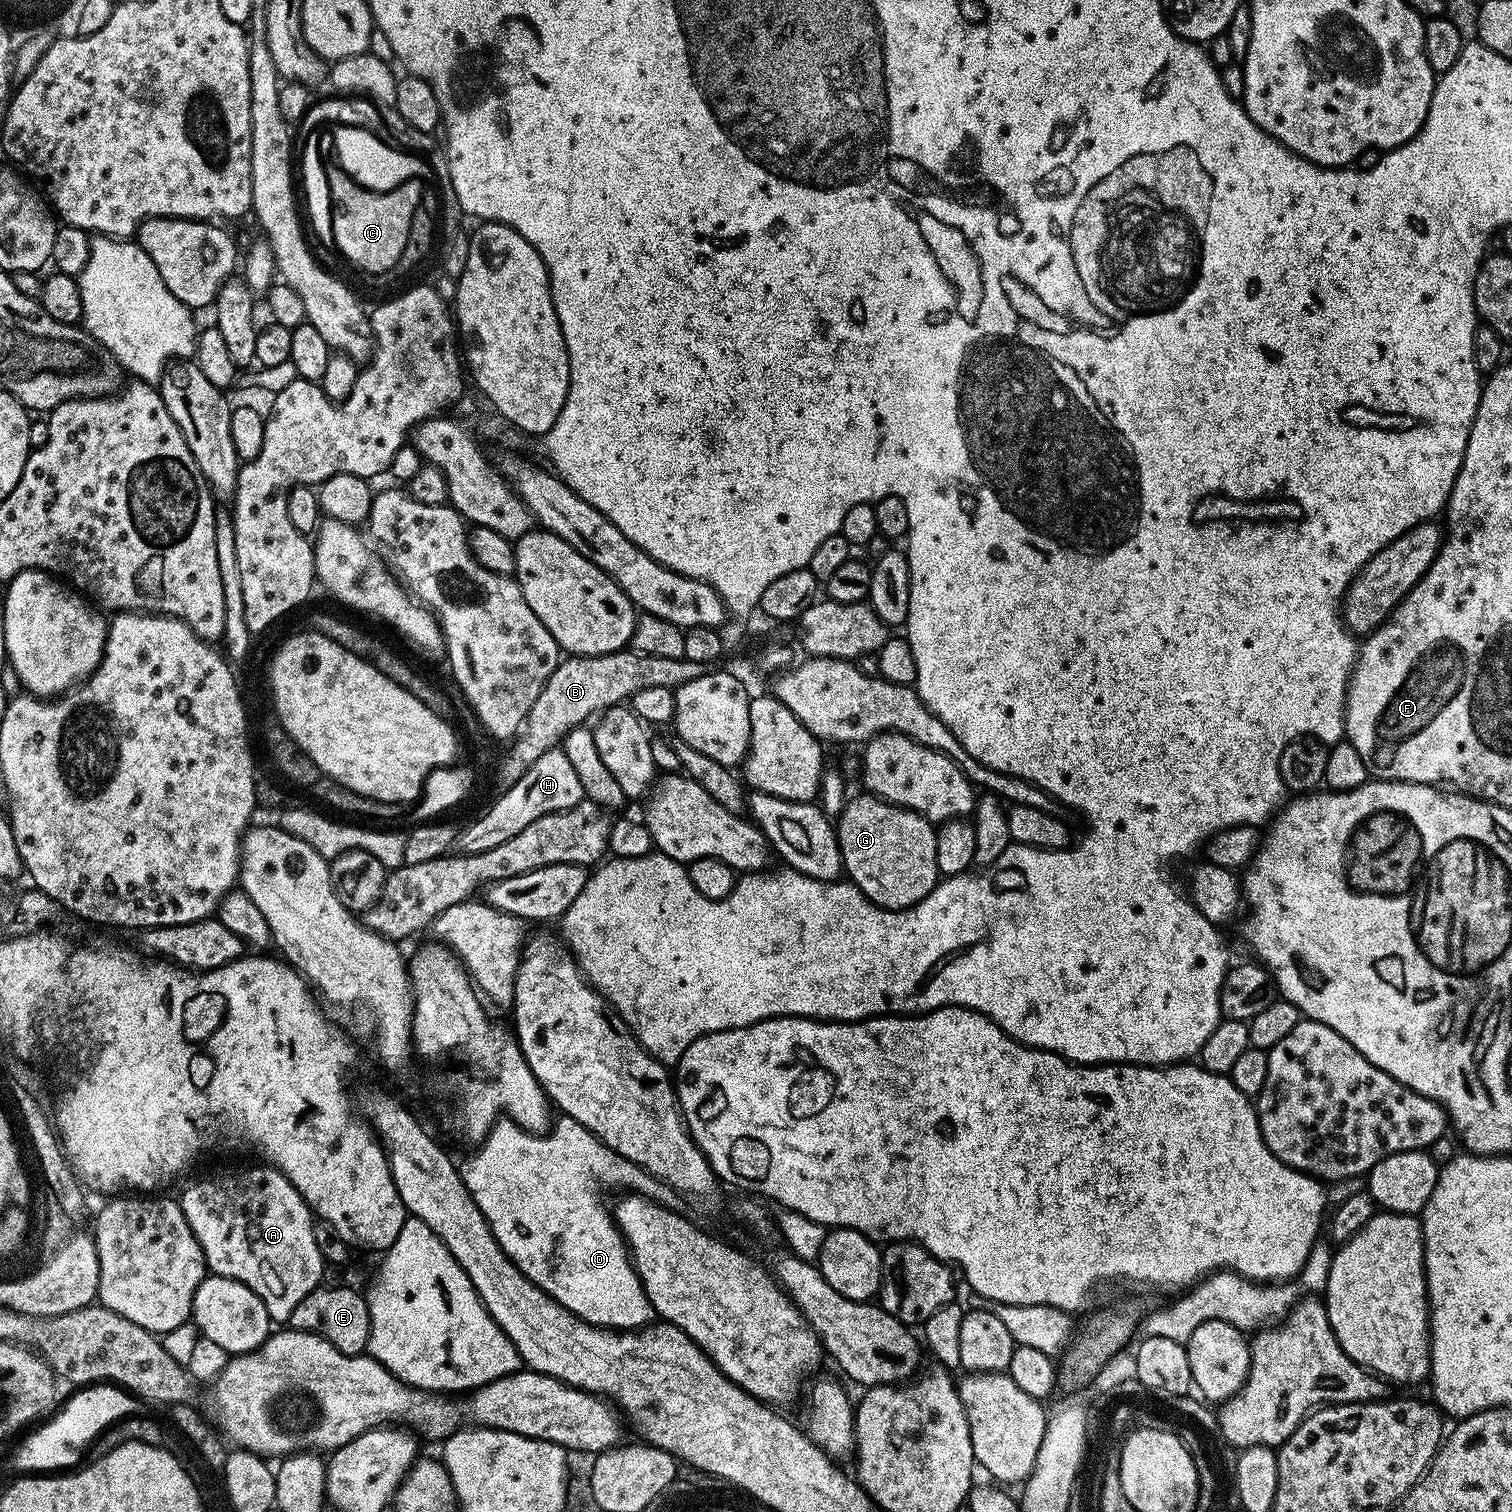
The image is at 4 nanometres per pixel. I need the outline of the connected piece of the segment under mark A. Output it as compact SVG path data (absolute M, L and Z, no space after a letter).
M267 1162L259 1163L254 1165L253 1168L240 1168L237 1172L220 1172L217 1176L204 1176L201 1180L196 1180L193 1184L188 1184L181 1190L180 1196L178 1195L178 1203L190 1230L194 1234L194 1238L198 1242L198 1246L202 1246L207 1271L213 1276L225 1276L242 1282L250 1290L254 1290L254 1294L258 1294L258 1298L262 1298L262 1302L268 1311L269 1321L280 1320L280 1322L286 1322L290 1318L290 1314L294 1314L298 1302L302 1302L302 1298L306 1298L306 1294L310 1294L315 1288L321 1287L323 1280L320 1279L324 1276L326 1261L319 1252L314 1238L314 1213L302 1198L302 1194L298 1194L298 1190L294 1190L294 1186L288 1181L286 1174L282 1174L275 1166Z

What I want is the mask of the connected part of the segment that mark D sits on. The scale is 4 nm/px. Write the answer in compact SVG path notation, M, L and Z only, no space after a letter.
M501 1118L493 1124L492 1128L488 1132L487 1136L484 1137L482 1143L479 1145L480 1148L476 1152L476 1157L473 1158L472 1161L468 1164L468 1169L465 1167L463 1169L462 1175L464 1177L464 1185L468 1187L470 1190L470 1194L474 1198L474 1202L478 1206L478 1210L482 1210L482 1214L486 1218L486 1222L490 1227L492 1227L492 1233L494 1234L494 1238L497 1242L502 1246L502 1250L505 1254L513 1260L513 1262L518 1266L518 1270L522 1270L522 1274L526 1274L527 1276L532 1277L532 1281L536 1283L536 1285L541 1288L546 1294L550 1294L563 1306L566 1310L570 1310L576 1316L582 1317L588 1324L595 1324L598 1328L610 1328L613 1330L635 1330L637 1328L645 1327L654 1320L654 1313L652 1311L652 1303L650 1302L650 1298L646 1298L646 1290L642 1286L642 1282L638 1278L638 1274L636 1273L636 1269L632 1266L632 1257L630 1255L630 1249L627 1244L624 1243L623 1236L620 1235L620 1229L617 1228L616 1222L613 1216L613 1213L610 1211L609 1205L608 1208L604 1204L600 1204L600 1188L624 1188L620 1190L627 1190L632 1194L639 1194L642 1196L647 1196L648 1199L656 1201L658 1204L662 1204L665 1206L671 1205L674 1199L674 1193L671 1188L668 1187L667 1184L662 1184L660 1181L655 1180L653 1176L651 1176L646 1170L642 1170L639 1168L634 1162L630 1162L626 1158L622 1158L622 1154L618 1154L614 1150L610 1150L610 1146L606 1146L596 1135L593 1134L590 1130L586 1130L586 1126L582 1126L578 1122L574 1122L573 1120L568 1120L567 1122L563 1122L564 1124L559 1124L559 1122L553 1123L549 1131L543 1134L537 1134L534 1132L528 1132L524 1128L520 1128L517 1124L513 1122L513 1120L507 1118Z

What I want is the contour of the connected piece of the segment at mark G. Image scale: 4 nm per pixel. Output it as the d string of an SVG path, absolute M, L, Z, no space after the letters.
M871 794L856 796L847 801L835 821L836 841L840 843L840 853L844 859L847 879L859 888L860 893L879 908L889 908L897 912L903 908L913 908L941 879L936 861L936 828L917 812L888 804Z

